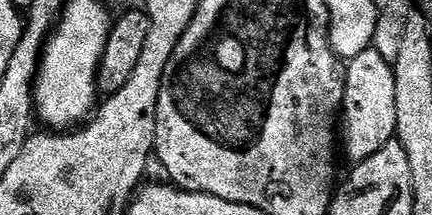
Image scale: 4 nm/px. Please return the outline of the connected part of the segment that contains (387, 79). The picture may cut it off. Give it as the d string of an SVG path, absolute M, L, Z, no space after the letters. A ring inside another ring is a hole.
M375 47L364 50L346 61L347 85L341 109L341 148L347 151L351 162L358 162L377 154L381 146L396 139L397 82L393 65Z

